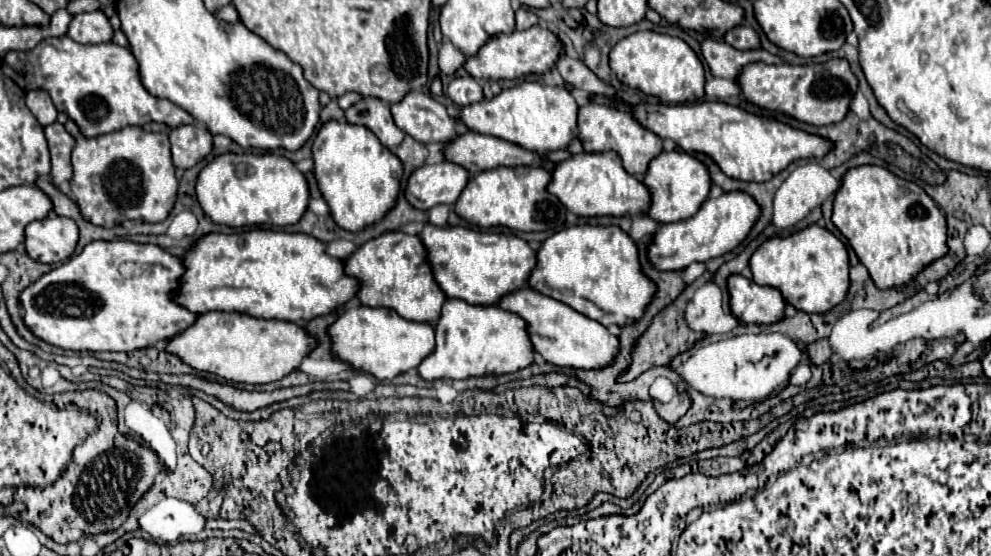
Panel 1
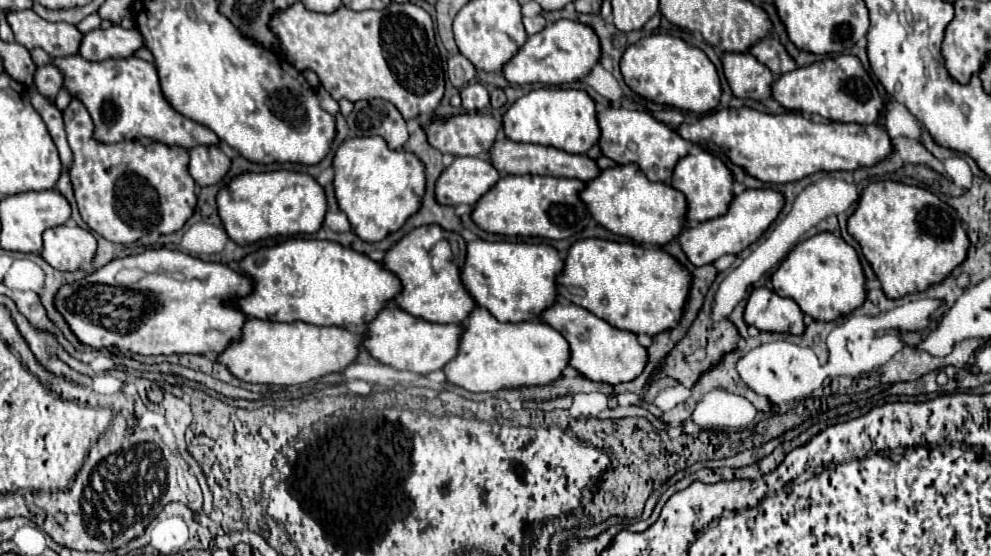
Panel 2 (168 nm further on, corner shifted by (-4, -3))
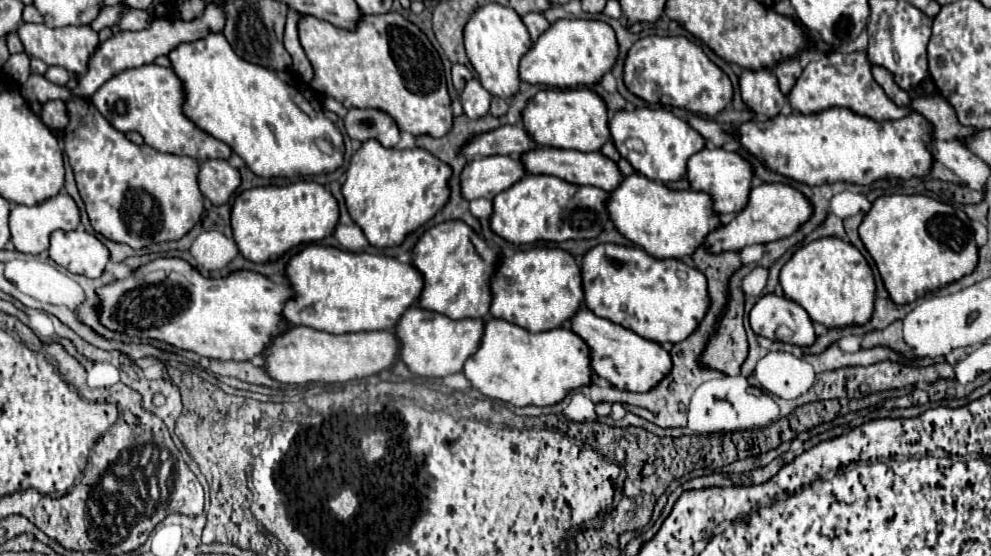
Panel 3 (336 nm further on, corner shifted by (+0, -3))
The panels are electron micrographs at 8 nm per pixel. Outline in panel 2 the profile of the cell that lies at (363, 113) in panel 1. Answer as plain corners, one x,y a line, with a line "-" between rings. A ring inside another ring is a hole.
383,99
357,101
355,109
347,117
351,137
379,135
387,141
389,149
403,149
409,139
407,123
395,105

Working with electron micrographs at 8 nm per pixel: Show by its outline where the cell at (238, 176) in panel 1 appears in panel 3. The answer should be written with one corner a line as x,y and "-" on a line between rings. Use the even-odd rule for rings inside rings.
297,181
289,185
265,185
241,191
231,207
231,229
239,253
255,263
283,255
285,251
325,239
333,233
339,219
335,197
319,183

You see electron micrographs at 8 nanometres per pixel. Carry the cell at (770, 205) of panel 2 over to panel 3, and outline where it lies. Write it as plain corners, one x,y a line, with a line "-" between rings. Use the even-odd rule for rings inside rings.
763,183
751,189
749,201
743,207
743,211
739,211
737,217
727,225
721,225
715,231
711,231
705,237
703,245
711,253
723,253
723,251
739,251
745,245
753,245
753,243
777,241
797,231
797,227
809,219
811,211
813,211
811,203
797,189
783,183

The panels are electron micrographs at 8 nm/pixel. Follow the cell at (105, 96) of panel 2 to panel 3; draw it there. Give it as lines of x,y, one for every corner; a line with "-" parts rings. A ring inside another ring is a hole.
155,63
141,65
133,69
119,71
109,81
105,81
91,97
99,113
121,133
137,131
145,143
161,153
187,155
197,161
201,159
227,159
231,147
223,141
211,137
209,133
195,127
181,111
183,91
177,75
171,69
159,67

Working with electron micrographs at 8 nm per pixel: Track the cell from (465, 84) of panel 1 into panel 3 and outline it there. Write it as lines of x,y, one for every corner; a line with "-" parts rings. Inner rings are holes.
471,79
461,93
463,111
469,119
479,119
479,117
487,115
489,113
489,101
491,101
491,93
485,91
485,87
477,79

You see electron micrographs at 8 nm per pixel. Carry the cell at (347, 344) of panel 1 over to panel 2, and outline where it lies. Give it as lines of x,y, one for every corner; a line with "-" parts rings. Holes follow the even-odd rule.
387,305
375,321
367,327
367,339
365,349
379,359
381,363
399,369
399,371
413,371
427,375
431,371
439,371
457,355
457,347
461,341
463,325
441,325
441,323
429,323
425,319
417,319
409,315
407,311
399,309
397,305

